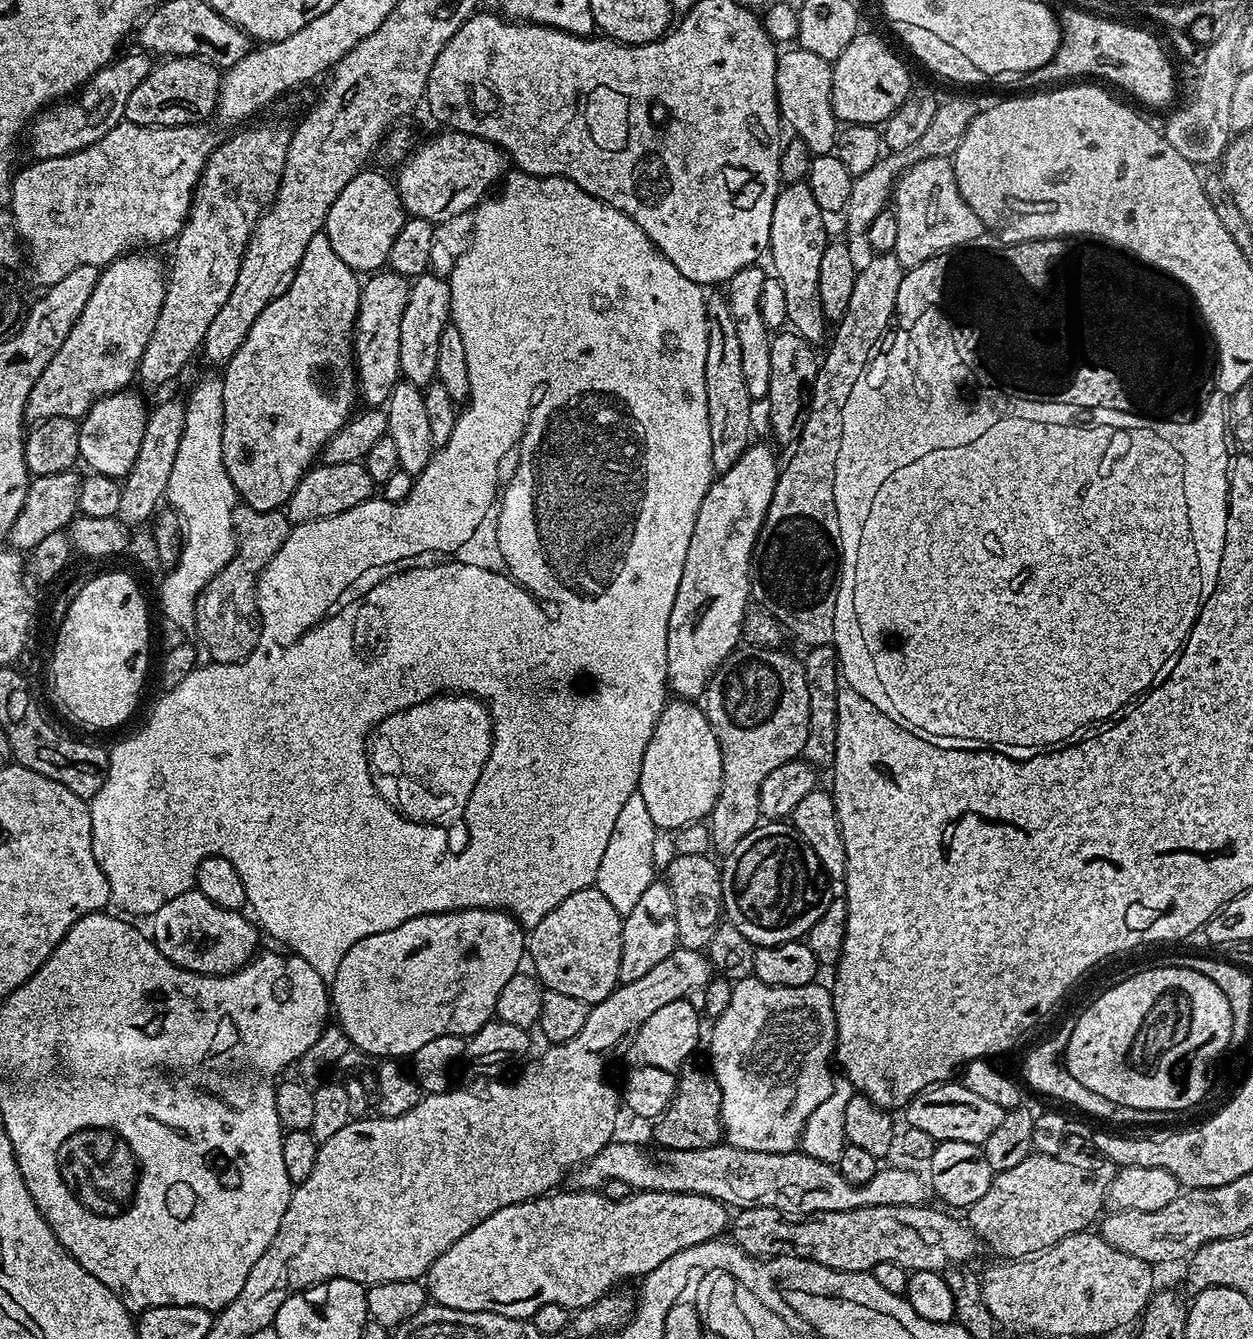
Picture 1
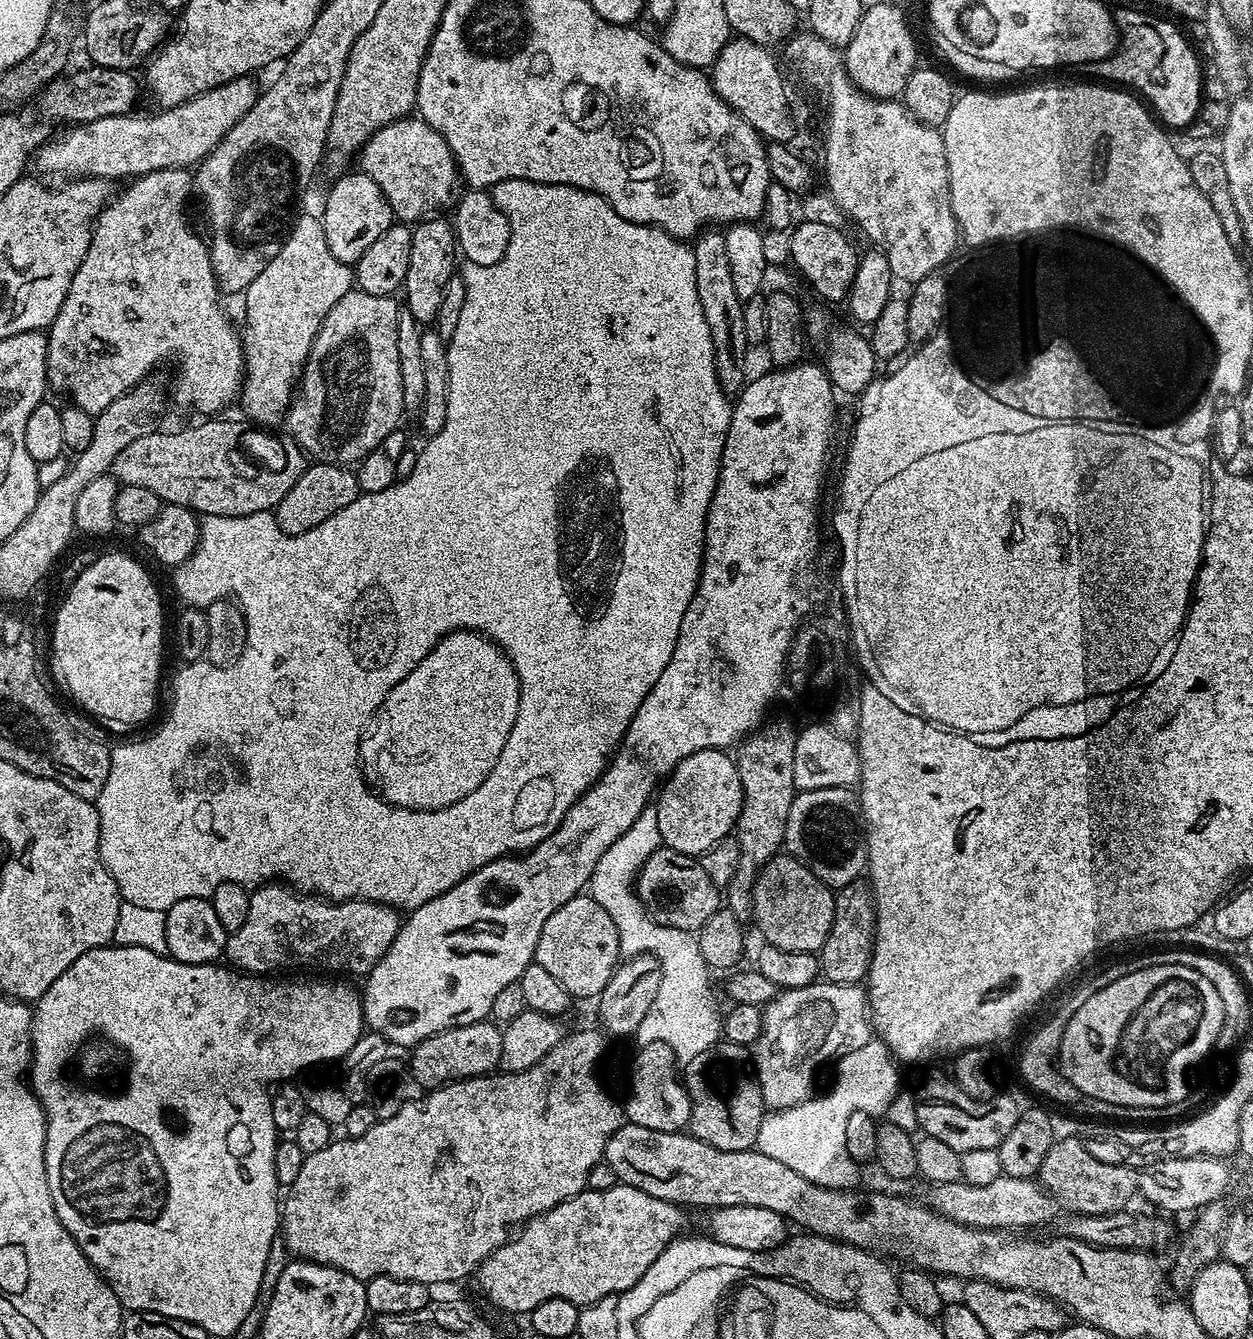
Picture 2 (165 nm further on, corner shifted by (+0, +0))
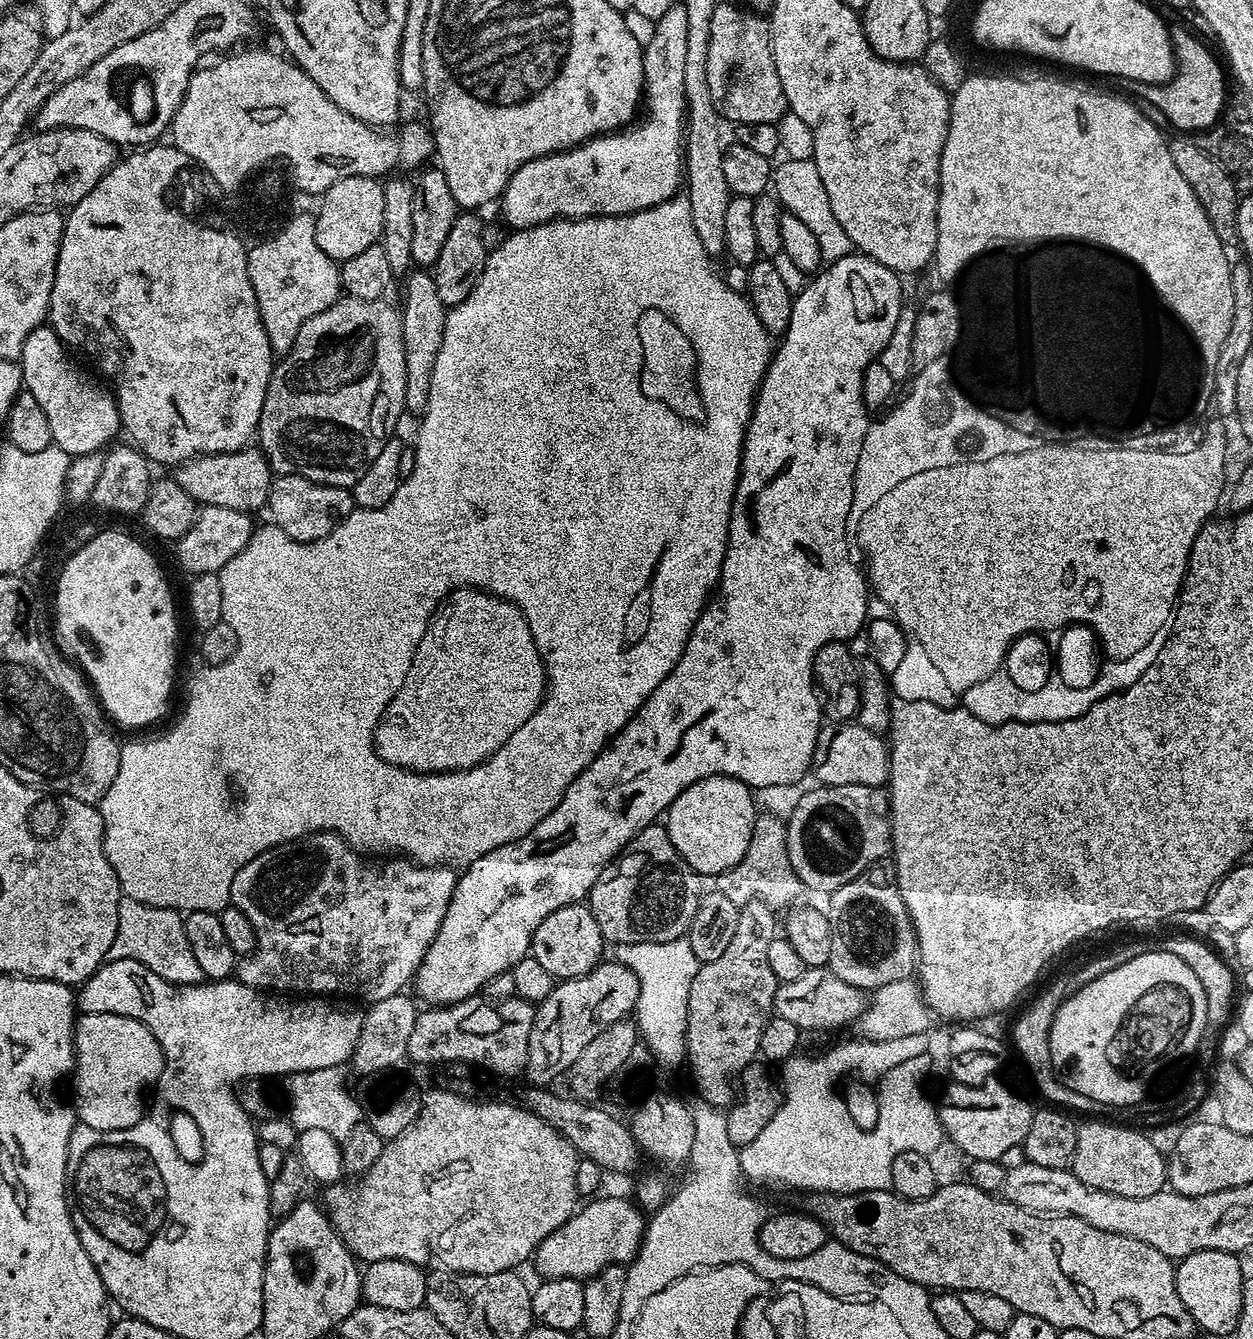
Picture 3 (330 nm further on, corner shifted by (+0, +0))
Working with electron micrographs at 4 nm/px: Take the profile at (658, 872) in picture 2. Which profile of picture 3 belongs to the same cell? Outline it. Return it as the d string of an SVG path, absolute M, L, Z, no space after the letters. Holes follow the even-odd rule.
M663 823L648 824L598 874L586 903L609 945L670 942L687 933L702 895L701 877L678 854Z

